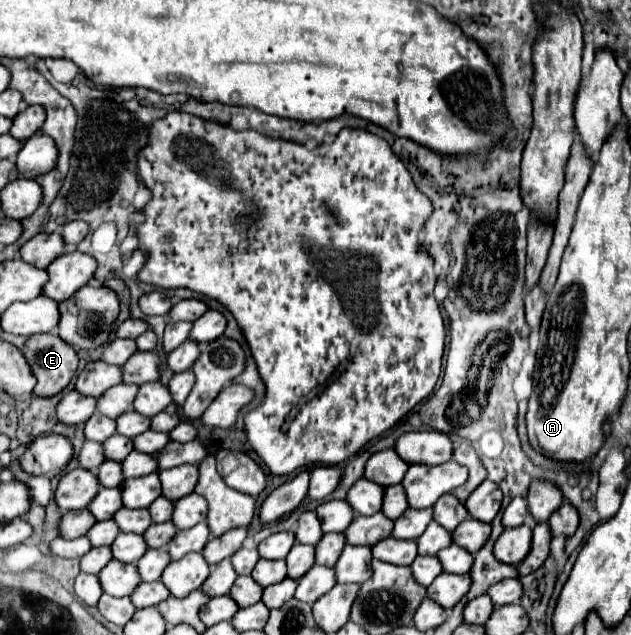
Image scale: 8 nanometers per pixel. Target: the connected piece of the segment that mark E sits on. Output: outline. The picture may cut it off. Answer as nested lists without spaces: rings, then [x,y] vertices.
[[[34,334],[26,340],[24,358],[36,376],[34,396],[54,396],[68,386],[76,368],[78,356],[70,344],[58,334]]]

